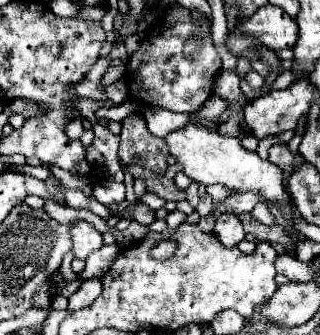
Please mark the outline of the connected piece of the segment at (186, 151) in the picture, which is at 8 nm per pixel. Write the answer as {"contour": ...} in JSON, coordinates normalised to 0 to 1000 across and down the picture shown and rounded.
{"contour":[[[588,367],[581,379],[556,391],[531,391],[519,409],[525,451],[550,475],[550,487],[569,493],[569,510],[638,552],[663,546],[694,546],[731,564],[731,576],[763,576],[806,564],[831,600],[863,600],[869,612],[900,606],[900,582],[881,546],[881,510],[806,469],[806,457],[781,457],[750,433],[750,415],[694,403],[681,385],[656,385],[619,367]]]}

